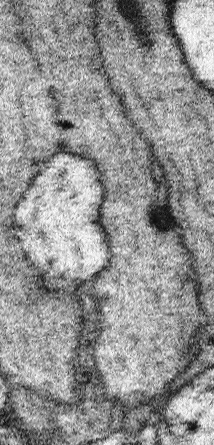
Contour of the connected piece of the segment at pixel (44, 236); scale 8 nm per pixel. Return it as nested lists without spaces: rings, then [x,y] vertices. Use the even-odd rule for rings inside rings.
[[[62,149],[43,157],[40,160],[42,172],[35,176],[29,191],[19,202],[16,217],[16,234],[20,247],[25,249],[33,263],[43,269],[47,287],[51,291],[79,287],[91,279],[95,279],[101,271],[110,266],[114,253],[112,251],[110,234],[102,222],[102,207],[106,200],[106,187],[102,180],[102,173],[96,166],[94,159],[84,155],[71,155]]]

